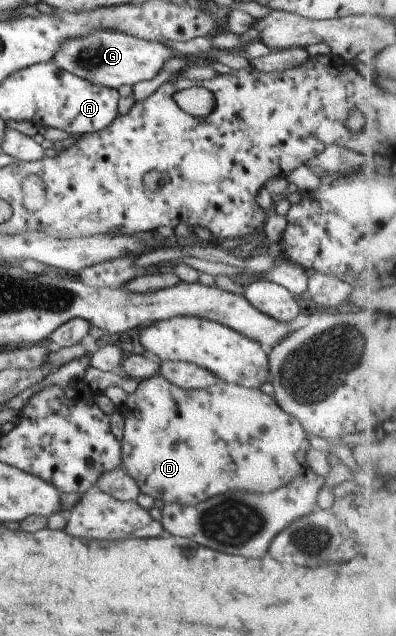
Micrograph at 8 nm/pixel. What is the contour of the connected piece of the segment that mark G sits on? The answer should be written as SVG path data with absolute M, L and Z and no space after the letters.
M98 29L72 39L64 46L60 43L52 61L58 68L67 70L89 83L116 89L122 84L132 86L139 80L152 78L160 70L162 62L171 57L176 56L172 56L171 51L158 41L142 40L118 31Z

